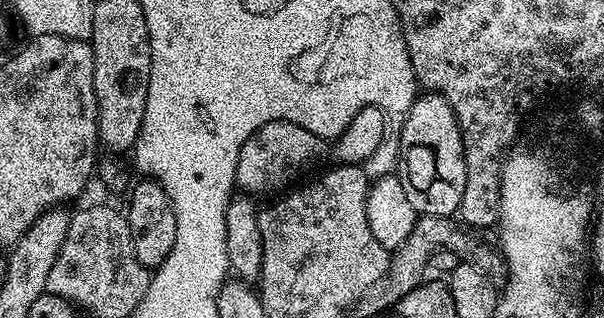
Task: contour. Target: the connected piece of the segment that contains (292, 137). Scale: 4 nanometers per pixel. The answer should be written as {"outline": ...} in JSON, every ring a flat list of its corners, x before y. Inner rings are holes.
{"outline":[[289,122,266,124,258,128,258,132,250,135,242,144,242,152,238,156,236,165,235,185,239,189,241,186,244,189,241,191,248,196,264,193,275,195,297,181,295,178,303,172,304,165,311,158,319,156,320,146,322,146,322,139,314,136,314,132,306,132,306,128,298,128,298,124],[275,190,280,191,275,192]]}

